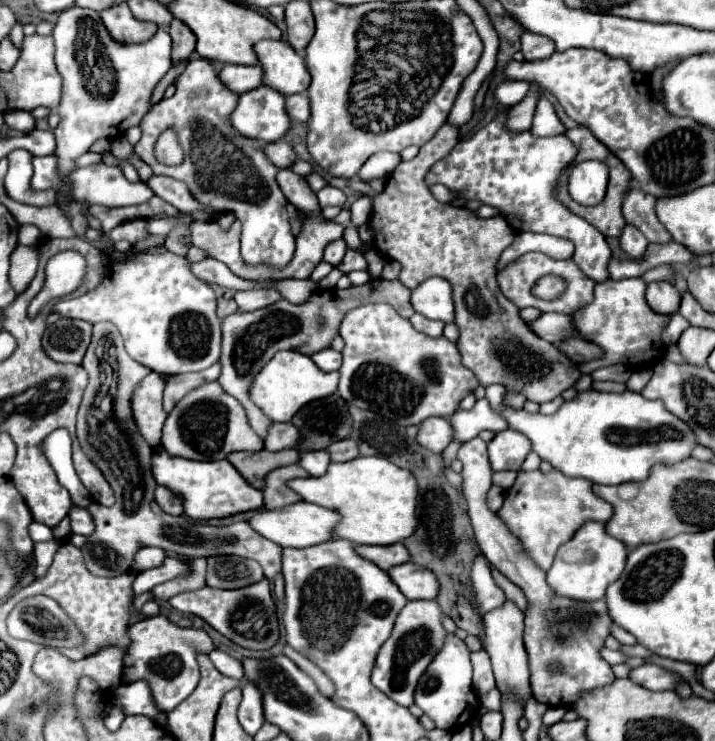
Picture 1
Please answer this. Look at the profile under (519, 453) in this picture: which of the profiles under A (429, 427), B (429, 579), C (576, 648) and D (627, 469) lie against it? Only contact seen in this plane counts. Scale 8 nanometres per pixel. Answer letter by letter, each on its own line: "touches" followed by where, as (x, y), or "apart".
A: apart
B: apart
C: touches (488, 459)
D: touches (523, 436)

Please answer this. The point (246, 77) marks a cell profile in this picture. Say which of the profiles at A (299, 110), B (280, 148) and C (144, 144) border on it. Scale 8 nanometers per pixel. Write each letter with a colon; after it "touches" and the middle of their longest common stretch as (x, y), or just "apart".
A: apart
B: apart
C: touches (224, 84)

